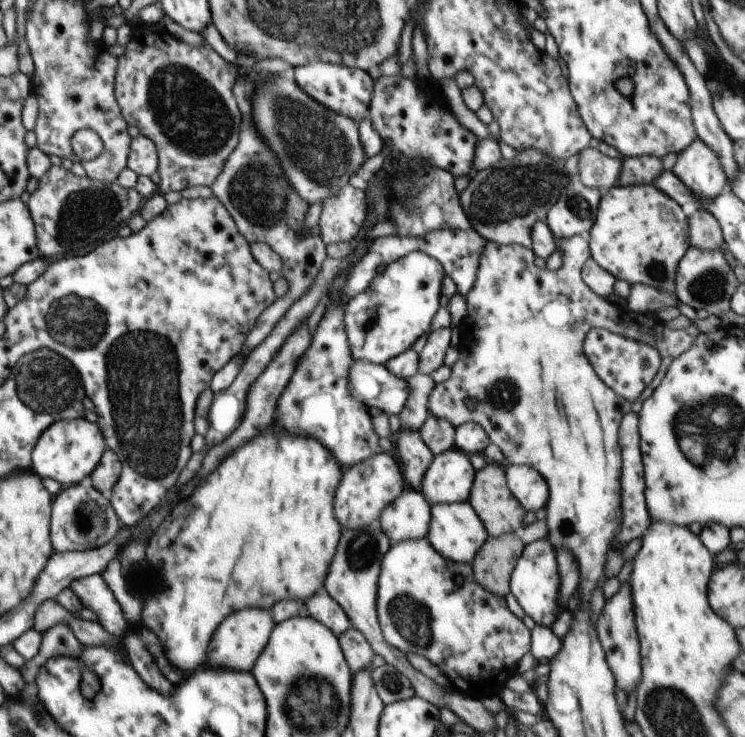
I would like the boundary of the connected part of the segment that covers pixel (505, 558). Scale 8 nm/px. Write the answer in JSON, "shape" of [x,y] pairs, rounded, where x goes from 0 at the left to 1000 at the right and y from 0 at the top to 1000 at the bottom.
{"shape":[[[697,723],[656,727],[632,763],[639,790],[664,807],[685,805],[686,779],[703,742]]]}

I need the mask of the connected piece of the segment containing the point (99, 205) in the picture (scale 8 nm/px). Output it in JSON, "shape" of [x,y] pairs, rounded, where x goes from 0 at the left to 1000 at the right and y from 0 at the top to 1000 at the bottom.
{"shape":[[[70,224],[68,229],[52,242],[51,255],[40,265],[38,274],[44,300],[48,303],[54,346],[59,350],[72,350],[86,345],[114,346],[152,324],[157,320],[158,312],[170,305],[172,299],[188,286],[193,270],[181,254],[168,256],[157,247],[142,250],[121,240],[103,239],[86,227]]]}

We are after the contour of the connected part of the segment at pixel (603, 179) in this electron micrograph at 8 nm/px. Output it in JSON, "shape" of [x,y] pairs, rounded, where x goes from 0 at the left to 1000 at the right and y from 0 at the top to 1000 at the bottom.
{"shape":[[[787,199],[776,209],[776,242],[789,255],[805,252],[826,254],[831,250],[830,237],[834,235],[835,216],[821,214],[808,209],[803,202]]]}

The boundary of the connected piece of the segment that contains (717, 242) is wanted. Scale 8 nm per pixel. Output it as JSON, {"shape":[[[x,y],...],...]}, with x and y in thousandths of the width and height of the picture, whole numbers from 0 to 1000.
{"shape":[[[940,284],[922,285],[925,296],[925,322],[929,335],[945,341],[972,336],[972,322],[966,303],[958,292]]]}

